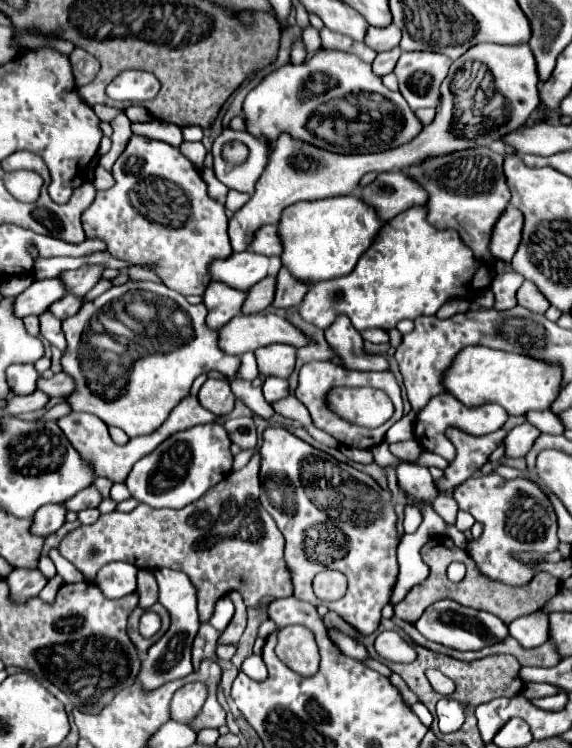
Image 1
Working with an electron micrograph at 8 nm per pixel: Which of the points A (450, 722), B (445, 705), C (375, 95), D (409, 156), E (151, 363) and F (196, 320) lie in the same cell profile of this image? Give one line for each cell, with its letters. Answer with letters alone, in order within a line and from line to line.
A B
C
D
E F

